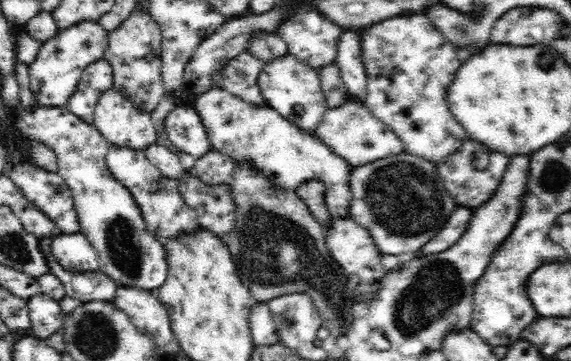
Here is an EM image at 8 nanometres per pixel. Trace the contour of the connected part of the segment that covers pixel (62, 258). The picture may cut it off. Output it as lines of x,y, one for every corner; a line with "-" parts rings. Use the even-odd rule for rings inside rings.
57,233
51,242
51,255
65,270
77,273
97,271
100,259
83,234

